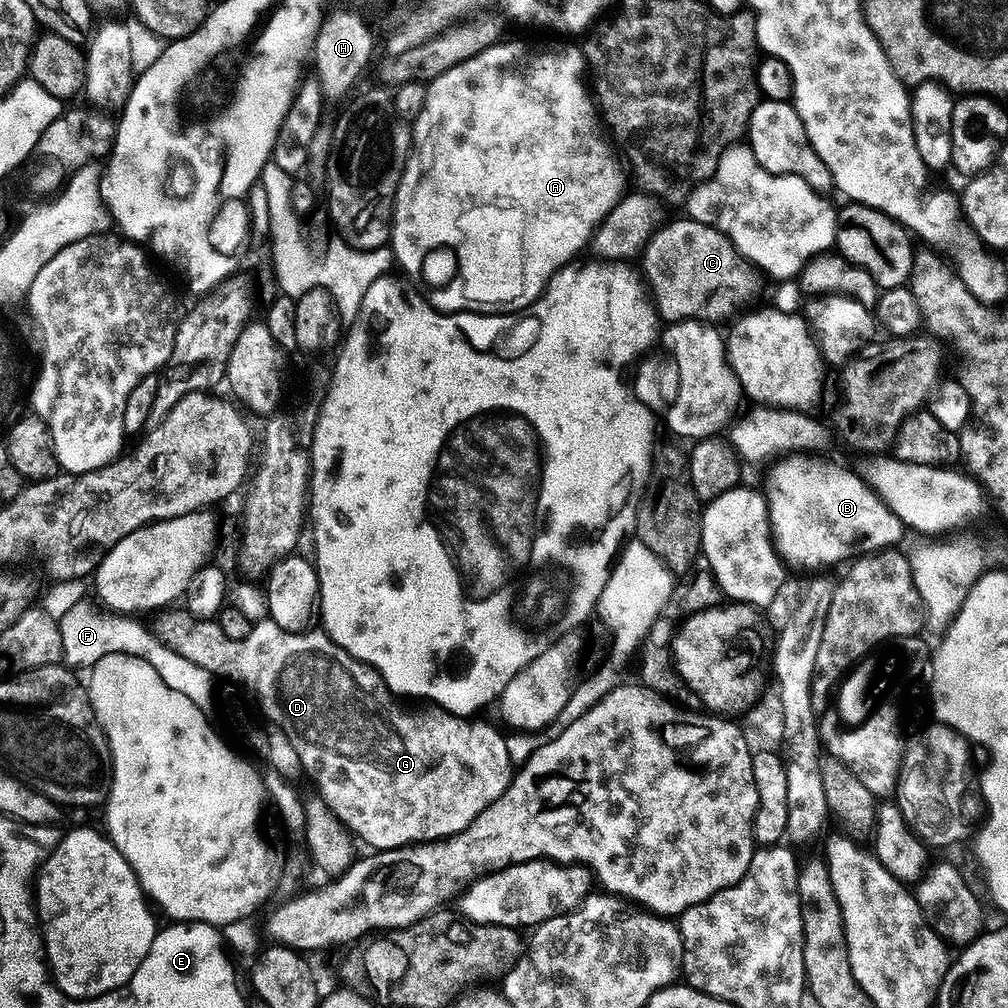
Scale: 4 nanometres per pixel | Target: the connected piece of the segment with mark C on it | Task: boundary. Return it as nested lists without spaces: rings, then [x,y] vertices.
[[[691,218],[683,219],[657,227],[642,249],[642,279],[650,299],[659,319],[664,322],[727,321],[737,311],[736,304],[750,299],[759,290],[761,273],[741,256],[726,234],[711,224]]]

